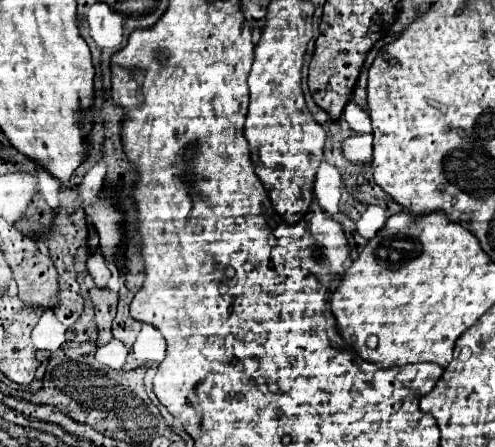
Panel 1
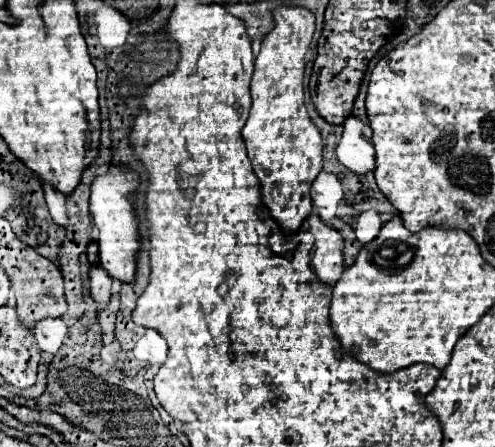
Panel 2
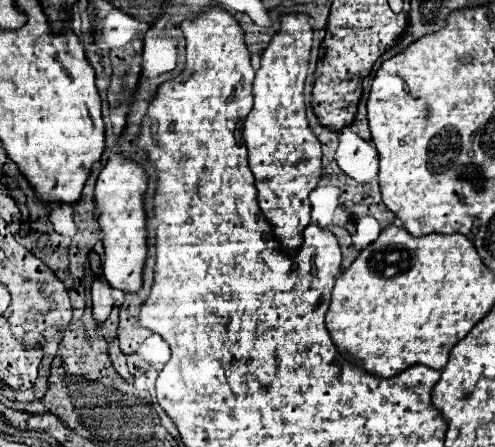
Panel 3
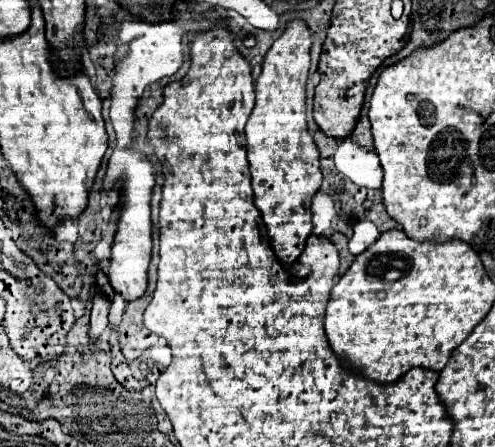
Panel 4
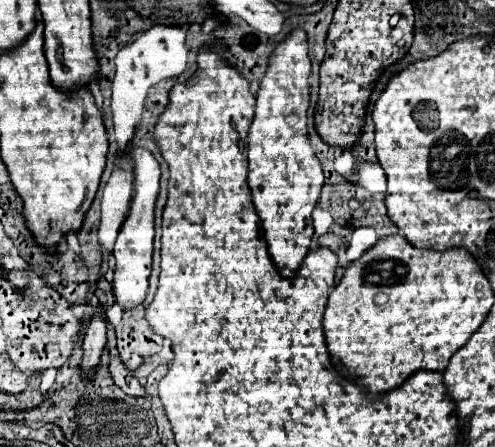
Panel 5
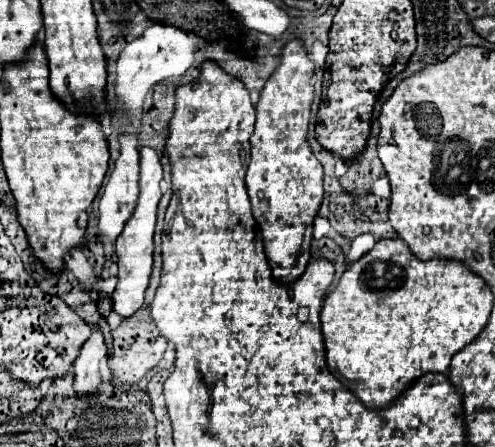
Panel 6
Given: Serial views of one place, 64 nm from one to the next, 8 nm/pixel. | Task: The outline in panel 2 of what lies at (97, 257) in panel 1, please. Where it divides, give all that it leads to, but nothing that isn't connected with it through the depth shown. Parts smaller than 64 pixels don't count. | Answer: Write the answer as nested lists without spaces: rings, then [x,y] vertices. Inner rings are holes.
[[[100,264],[92,266],[90,268],[90,292],[92,292],[92,298],[98,304],[98,310],[102,310],[108,304],[110,294],[112,294],[110,286],[112,286],[110,274],[104,272],[104,268]]]

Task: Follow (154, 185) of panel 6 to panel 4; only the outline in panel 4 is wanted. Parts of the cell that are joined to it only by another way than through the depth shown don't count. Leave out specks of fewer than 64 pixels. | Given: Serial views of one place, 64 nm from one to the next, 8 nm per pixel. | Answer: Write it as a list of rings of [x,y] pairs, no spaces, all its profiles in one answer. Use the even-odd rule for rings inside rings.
[[[114,150],[102,180],[104,190],[108,188],[118,188],[118,206],[116,206],[116,236],[112,242],[112,258],[110,258],[110,266],[108,266],[108,280],[112,284],[112,288],[122,294],[124,300],[134,300],[140,298],[146,292],[146,272],[148,272],[148,262],[150,262],[150,250],[152,250],[152,220],[150,220],[150,194],[152,194],[152,186],[154,186],[154,168],[152,164],[146,160],[144,154],[140,152],[132,152],[132,150]]]

